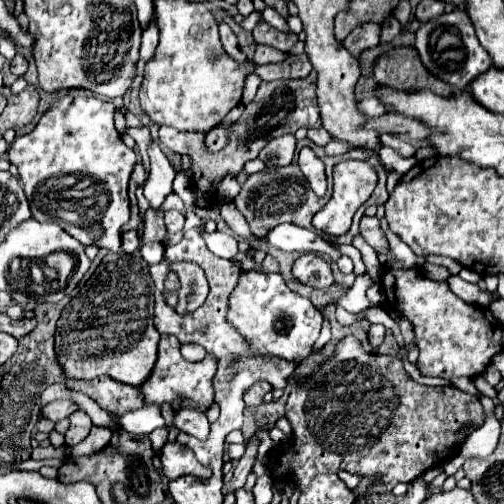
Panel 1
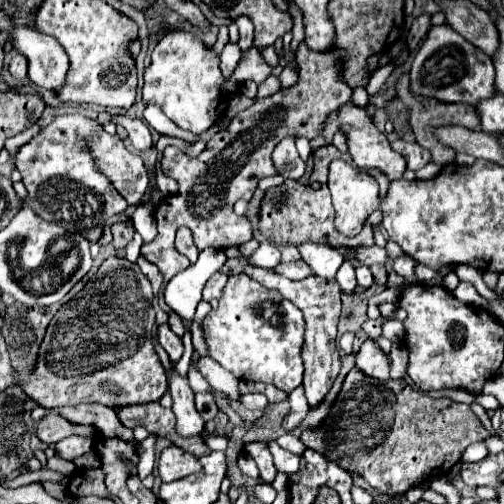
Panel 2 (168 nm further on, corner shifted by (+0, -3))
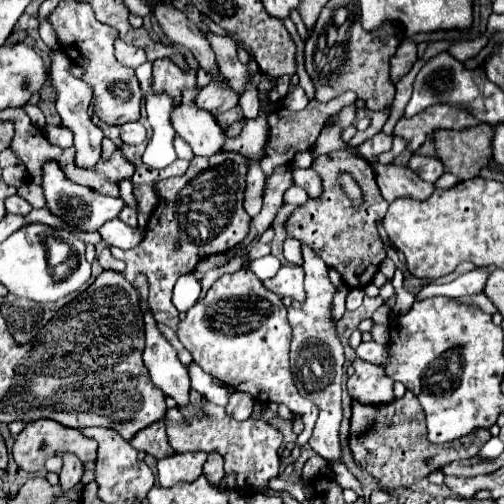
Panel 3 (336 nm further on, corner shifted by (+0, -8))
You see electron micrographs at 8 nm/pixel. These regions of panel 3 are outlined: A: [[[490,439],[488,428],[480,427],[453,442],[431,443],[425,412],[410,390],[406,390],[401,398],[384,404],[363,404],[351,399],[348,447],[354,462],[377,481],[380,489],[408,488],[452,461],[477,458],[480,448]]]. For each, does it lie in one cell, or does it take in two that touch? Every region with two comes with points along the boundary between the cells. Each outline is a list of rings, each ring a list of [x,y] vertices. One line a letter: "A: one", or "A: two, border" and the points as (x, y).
A: one

